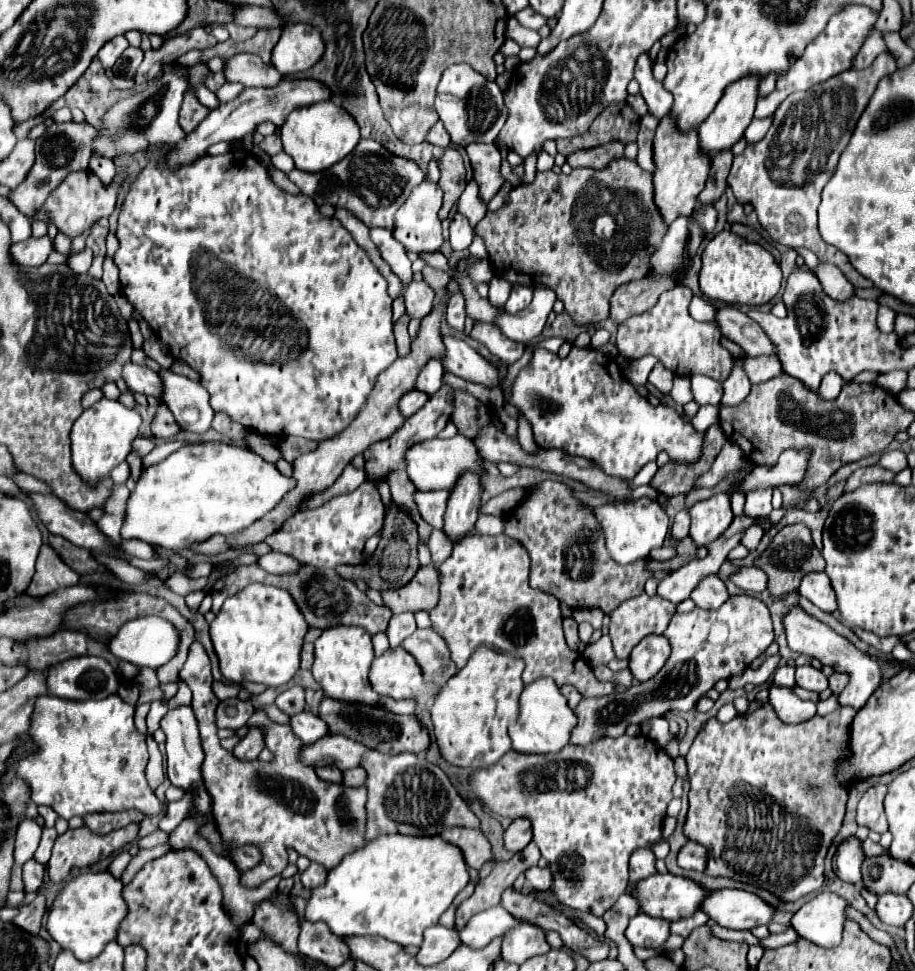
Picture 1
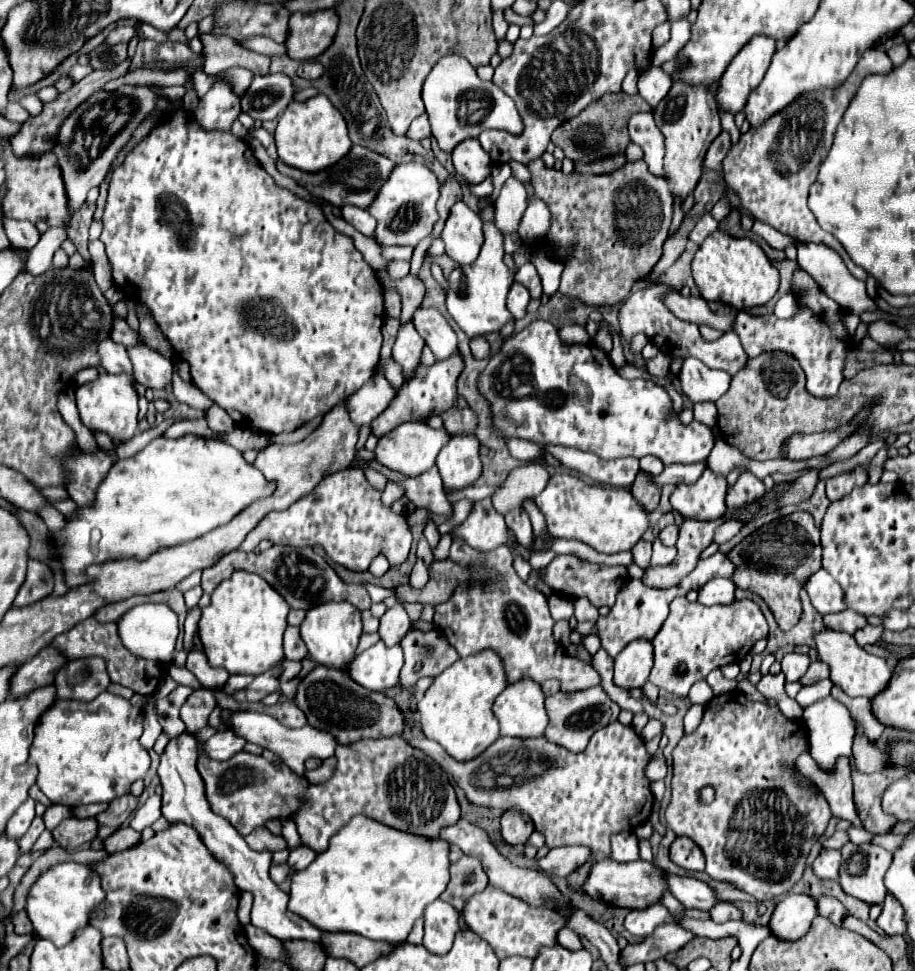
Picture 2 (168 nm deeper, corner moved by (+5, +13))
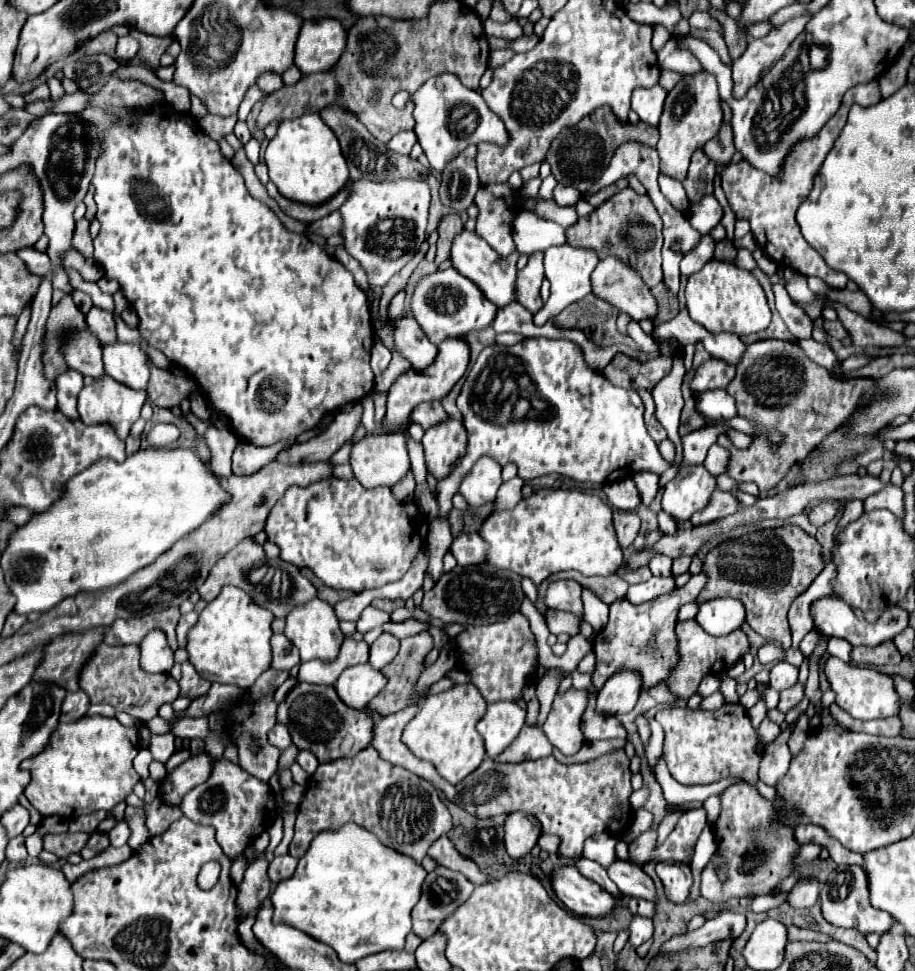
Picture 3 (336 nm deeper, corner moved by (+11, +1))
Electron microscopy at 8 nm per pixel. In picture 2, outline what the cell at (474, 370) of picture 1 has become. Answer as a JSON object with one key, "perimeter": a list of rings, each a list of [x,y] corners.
{"perimeter":[[[419,307],[413,313],[411,321],[413,321],[417,333],[423,337],[425,345],[433,351],[437,361],[443,361],[459,351],[455,331],[449,327],[445,317],[437,309]]]}

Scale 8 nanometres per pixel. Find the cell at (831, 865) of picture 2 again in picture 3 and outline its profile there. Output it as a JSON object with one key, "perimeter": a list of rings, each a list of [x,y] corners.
{"perimeter":[[[807,877],[807,879],[801,879],[789,893],[789,903],[793,907],[811,907],[817,903],[819,899],[819,889],[821,889],[821,883],[819,879],[815,877]]]}

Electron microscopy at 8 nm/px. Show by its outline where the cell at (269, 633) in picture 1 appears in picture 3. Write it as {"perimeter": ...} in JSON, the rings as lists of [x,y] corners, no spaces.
{"perimeter":[[[225,585],[221,593],[207,603],[197,625],[187,635],[189,661],[197,673],[211,683],[231,683],[247,689],[265,669],[271,667],[269,639],[273,635],[273,619],[273,613],[257,605],[247,593],[243,593],[243,589]]]}

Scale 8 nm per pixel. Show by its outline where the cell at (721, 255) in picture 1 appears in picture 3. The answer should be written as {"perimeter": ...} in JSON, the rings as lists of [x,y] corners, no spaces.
{"perimeter":[[[709,259],[701,271],[689,275],[685,297],[687,297],[689,317],[711,333],[729,331],[741,337],[763,331],[771,321],[767,295],[761,283],[755,279],[751,271],[741,269],[729,261]]]}

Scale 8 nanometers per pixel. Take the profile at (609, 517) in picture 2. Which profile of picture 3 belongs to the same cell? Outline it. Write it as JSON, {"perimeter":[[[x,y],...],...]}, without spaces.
{"perimeter":[[[541,489],[527,499],[519,501],[519,505],[511,511],[501,511],[489,515],[479,531],[483,539],[489,543],[487,561],[491,565],[499,565],[501,569],[515,571],[519,575],[529,577],[535,585],[539,585],[547,575],[557,571],[579,571],[583,575],[611,575],[623,563],[623,549],[617,541],[613,527],[613,511],[611,507],[597,495],[585,495],[579,491],[565,489]]]}

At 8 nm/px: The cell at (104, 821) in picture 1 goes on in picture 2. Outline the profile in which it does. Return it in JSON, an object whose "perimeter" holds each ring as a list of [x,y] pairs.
{"perimeter":[[[133,795],[117,797],[117,801],[113,801],[107,811],[103,811],[103,813],[97,815],[99,831],[103,835],[115,833],[127,821],[127,817],[135,811],[135,807],[137,807],[137,797],[133,797]]]}

